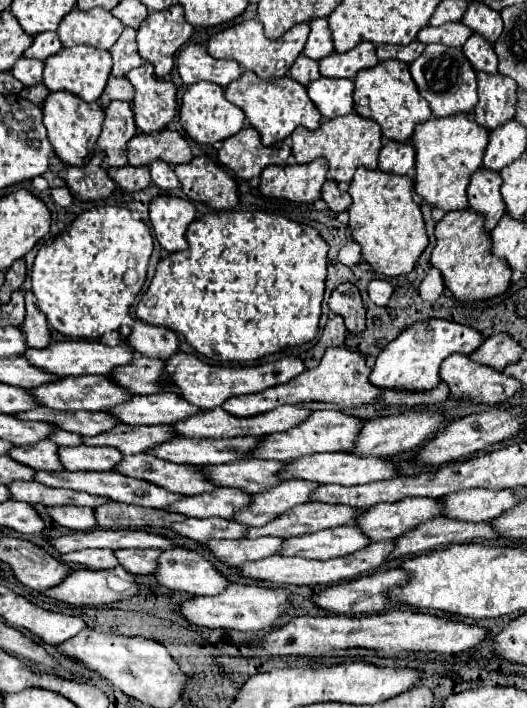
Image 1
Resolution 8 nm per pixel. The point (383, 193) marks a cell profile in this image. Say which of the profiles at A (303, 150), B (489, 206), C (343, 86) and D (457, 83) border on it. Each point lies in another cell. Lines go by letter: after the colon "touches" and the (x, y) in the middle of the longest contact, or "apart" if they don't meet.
A: touches (357, 169)
B: apart
C: apart
D: apart

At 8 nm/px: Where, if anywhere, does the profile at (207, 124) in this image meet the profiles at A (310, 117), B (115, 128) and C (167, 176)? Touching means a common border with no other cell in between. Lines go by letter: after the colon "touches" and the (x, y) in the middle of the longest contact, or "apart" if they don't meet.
A: touches (235, 106)
B: apart
C: apart

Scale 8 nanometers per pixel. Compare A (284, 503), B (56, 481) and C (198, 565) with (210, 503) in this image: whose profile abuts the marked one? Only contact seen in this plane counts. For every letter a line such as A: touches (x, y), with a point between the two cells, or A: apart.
A: touches (243, 507)
B: touches (174, 502)
C: apart

